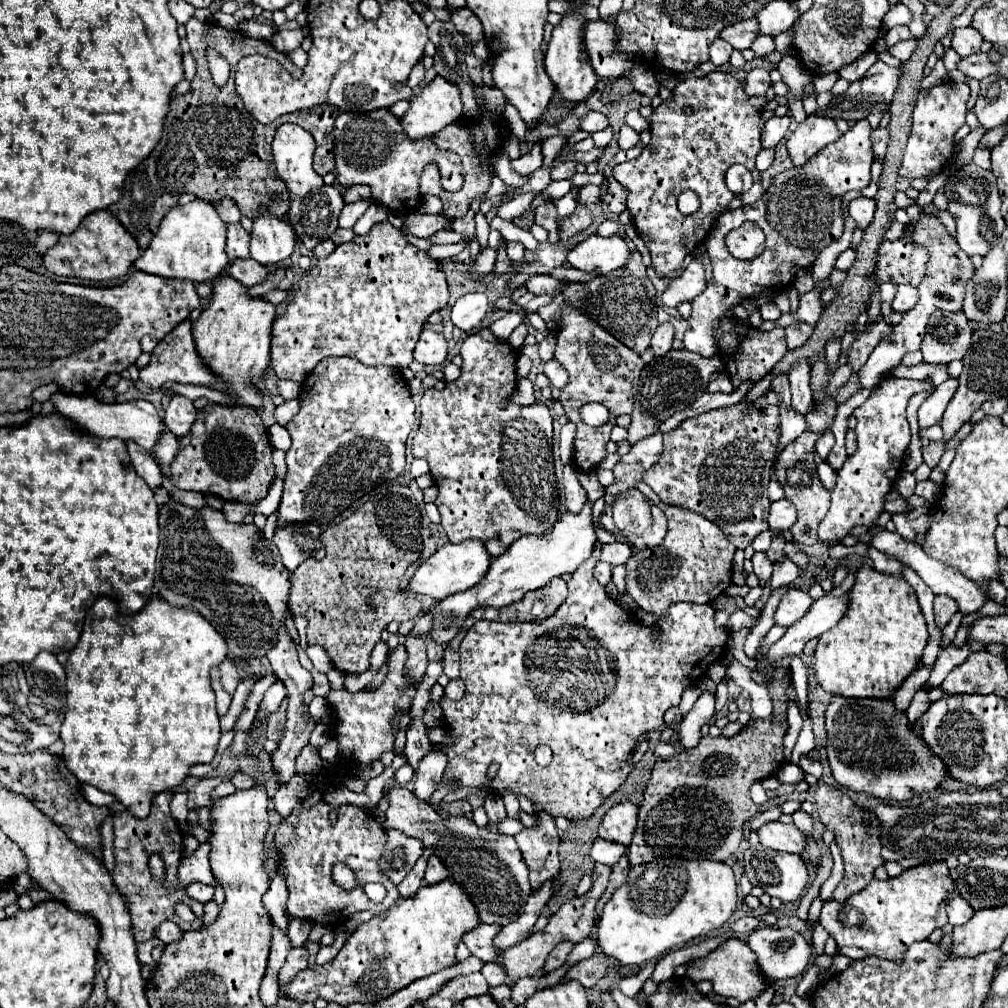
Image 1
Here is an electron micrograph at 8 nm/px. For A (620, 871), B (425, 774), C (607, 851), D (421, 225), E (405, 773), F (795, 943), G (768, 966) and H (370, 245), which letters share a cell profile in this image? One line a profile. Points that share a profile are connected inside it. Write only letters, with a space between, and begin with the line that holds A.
A
B
C
D
E
F G
H

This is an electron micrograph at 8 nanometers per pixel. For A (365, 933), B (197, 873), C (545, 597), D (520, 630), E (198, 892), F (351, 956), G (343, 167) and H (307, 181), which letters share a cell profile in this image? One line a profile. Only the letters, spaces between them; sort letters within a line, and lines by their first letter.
A F
B
C
D
E
G
H

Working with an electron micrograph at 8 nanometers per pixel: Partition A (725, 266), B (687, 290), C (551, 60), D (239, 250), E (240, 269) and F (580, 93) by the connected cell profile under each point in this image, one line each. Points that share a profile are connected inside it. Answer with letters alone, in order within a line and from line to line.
A
B
C F
D
E

